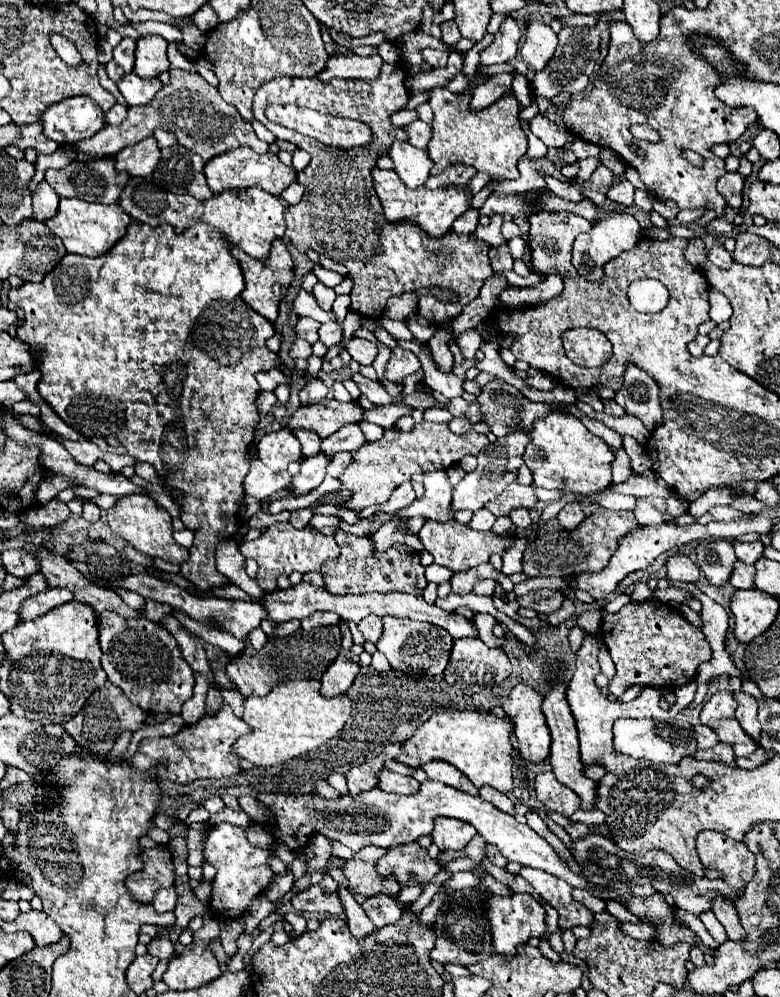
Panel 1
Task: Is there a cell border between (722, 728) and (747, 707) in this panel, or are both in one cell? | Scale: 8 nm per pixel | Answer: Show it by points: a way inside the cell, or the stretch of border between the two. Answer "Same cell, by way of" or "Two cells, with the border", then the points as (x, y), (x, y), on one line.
Two cells, with the border (734, 718), (738, 720), (740, 727), (744, 729), (744, 731), (750, 737), (752, 737), (752, 739), (757, 744), (759, 744)

